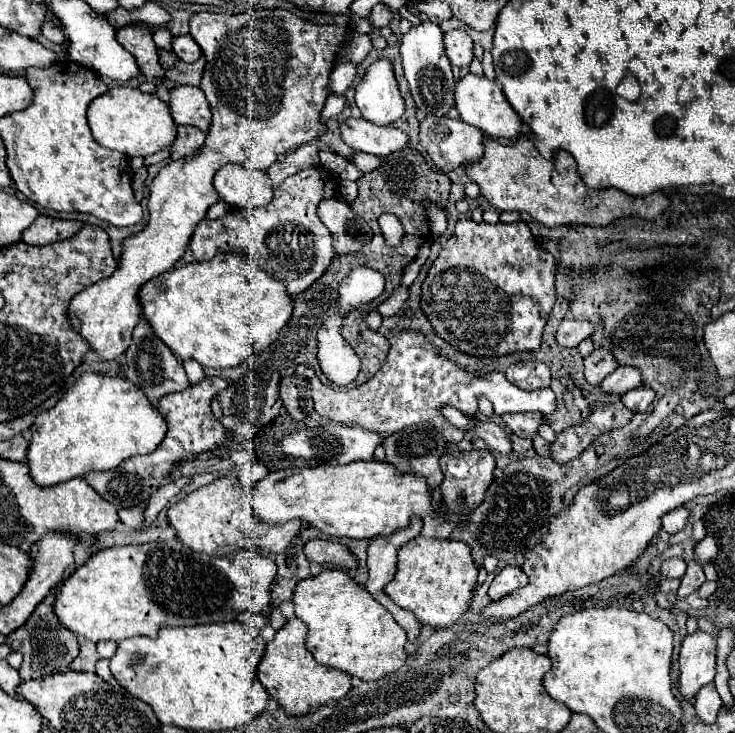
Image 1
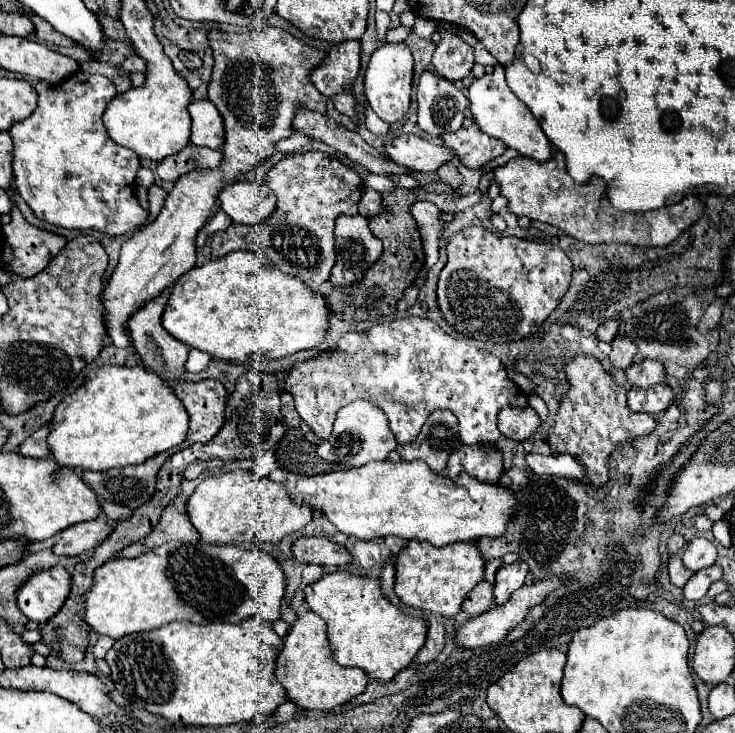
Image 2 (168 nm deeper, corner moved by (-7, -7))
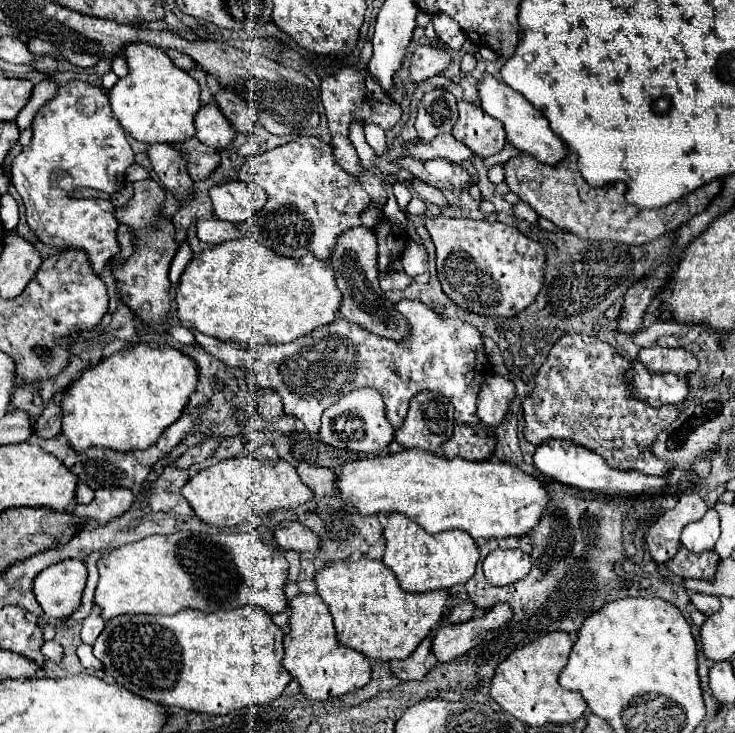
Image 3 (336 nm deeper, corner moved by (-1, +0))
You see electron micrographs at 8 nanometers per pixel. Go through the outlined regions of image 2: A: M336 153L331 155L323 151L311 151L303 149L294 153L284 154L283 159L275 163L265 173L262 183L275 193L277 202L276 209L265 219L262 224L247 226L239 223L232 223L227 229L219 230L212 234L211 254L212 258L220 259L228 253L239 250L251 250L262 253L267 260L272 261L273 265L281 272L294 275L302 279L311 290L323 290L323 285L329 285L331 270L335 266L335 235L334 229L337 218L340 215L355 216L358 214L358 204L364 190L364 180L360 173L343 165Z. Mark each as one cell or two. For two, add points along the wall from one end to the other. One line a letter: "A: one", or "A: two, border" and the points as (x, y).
A: one

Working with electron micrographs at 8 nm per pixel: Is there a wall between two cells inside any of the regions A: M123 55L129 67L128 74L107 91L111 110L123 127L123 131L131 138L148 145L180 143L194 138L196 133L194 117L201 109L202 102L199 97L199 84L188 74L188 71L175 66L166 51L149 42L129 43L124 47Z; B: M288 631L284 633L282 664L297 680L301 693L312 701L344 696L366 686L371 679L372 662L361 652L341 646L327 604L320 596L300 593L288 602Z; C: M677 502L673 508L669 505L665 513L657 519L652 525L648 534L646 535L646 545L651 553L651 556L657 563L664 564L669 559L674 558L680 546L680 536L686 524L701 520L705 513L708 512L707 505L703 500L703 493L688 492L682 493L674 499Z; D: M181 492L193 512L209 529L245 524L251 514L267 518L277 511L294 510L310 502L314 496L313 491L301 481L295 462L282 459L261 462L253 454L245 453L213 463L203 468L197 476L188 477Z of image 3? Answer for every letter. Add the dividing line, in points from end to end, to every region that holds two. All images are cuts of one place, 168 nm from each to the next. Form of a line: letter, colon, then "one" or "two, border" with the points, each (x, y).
A: one
B: one
C: one
D: one

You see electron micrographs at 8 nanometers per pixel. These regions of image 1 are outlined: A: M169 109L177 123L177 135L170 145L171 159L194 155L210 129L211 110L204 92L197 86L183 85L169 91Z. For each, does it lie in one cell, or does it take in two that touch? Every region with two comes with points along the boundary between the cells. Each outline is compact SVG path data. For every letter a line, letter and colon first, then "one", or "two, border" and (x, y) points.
A: two, border (177, 125), (194, 125), (205, 133)

